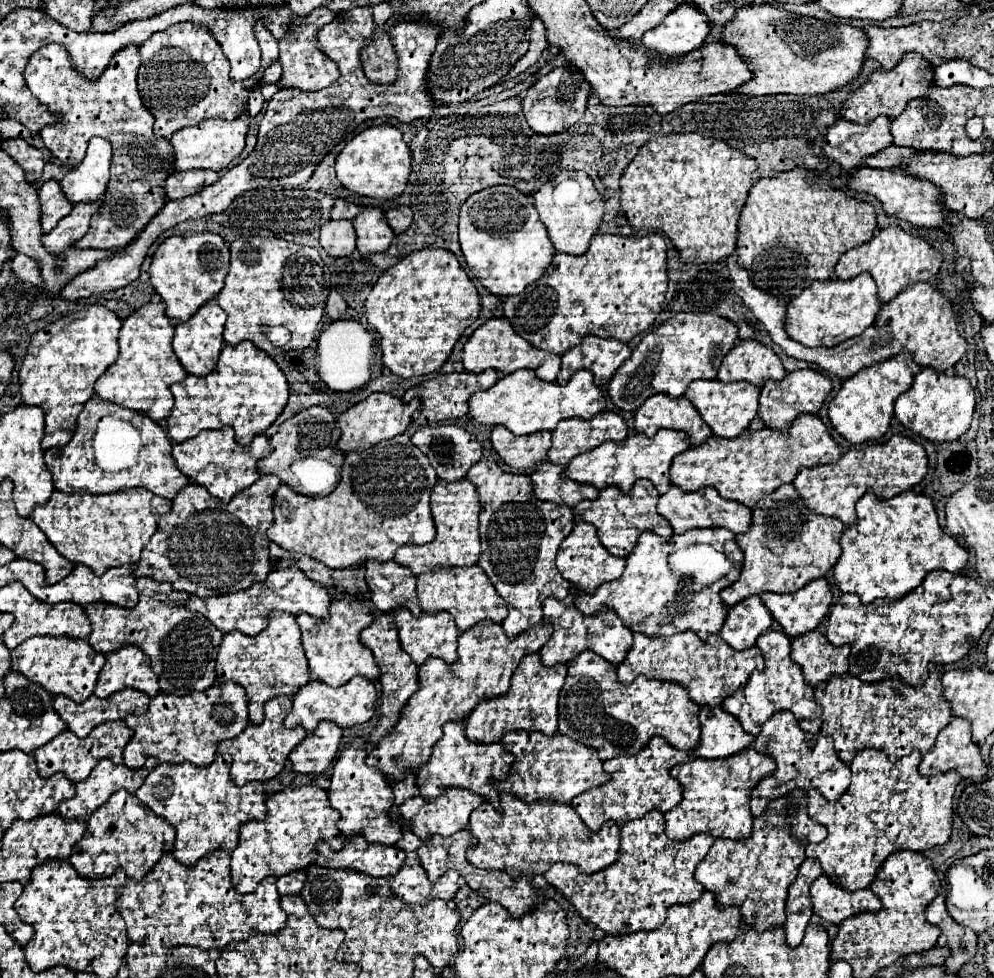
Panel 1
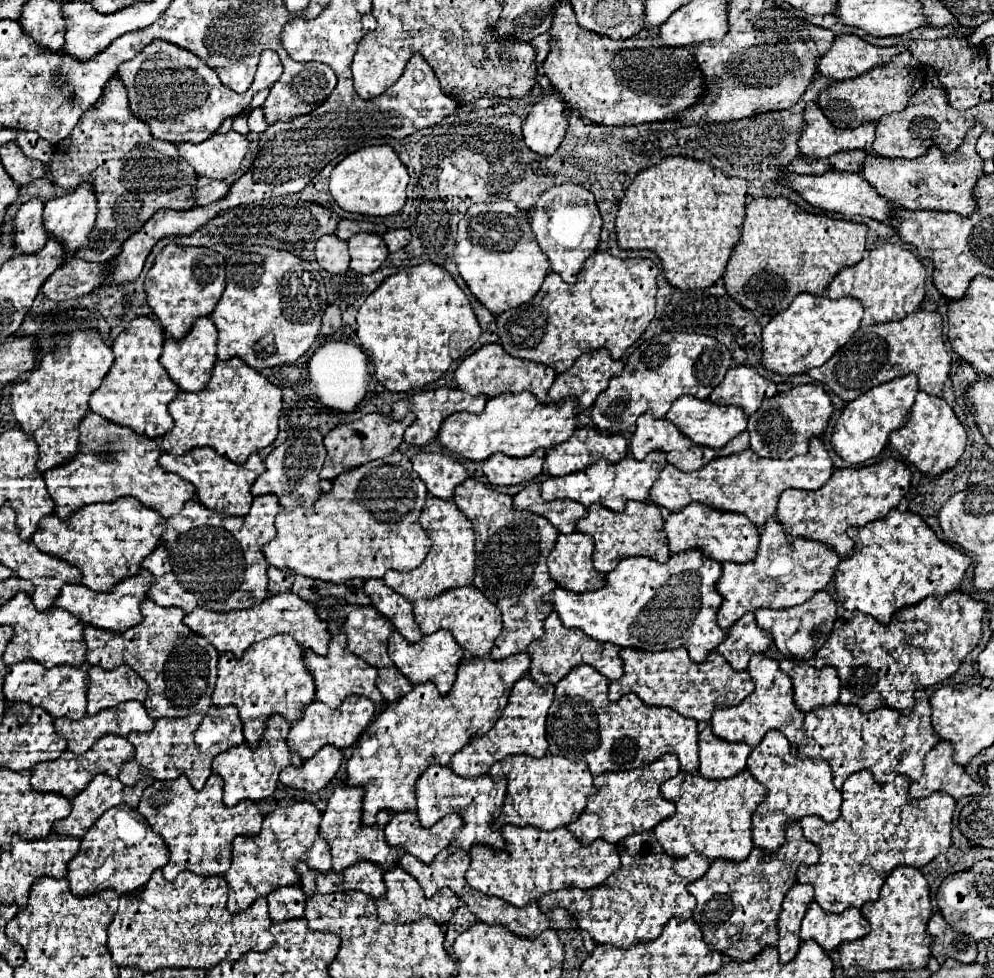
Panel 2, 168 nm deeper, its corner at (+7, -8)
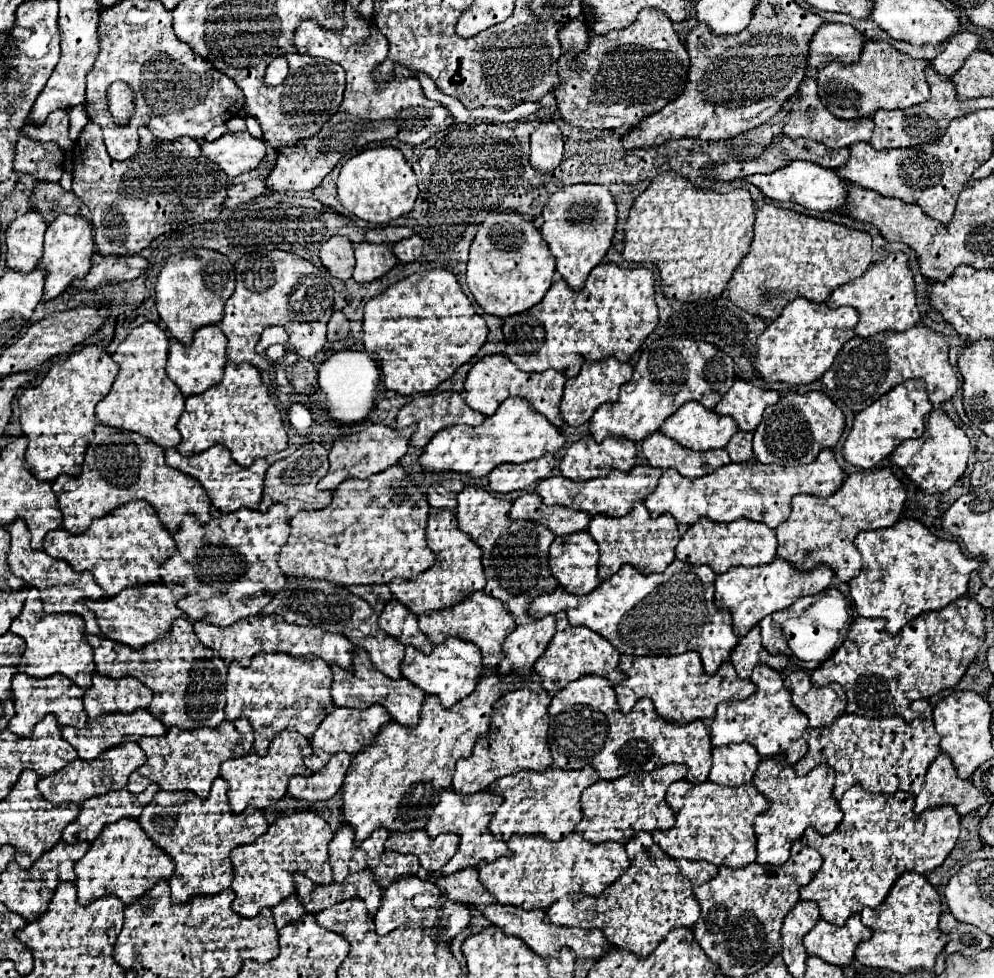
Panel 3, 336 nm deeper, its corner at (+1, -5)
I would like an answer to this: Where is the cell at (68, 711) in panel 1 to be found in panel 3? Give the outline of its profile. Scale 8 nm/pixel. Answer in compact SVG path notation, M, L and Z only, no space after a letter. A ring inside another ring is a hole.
M136 710L132 714L106 714L106 716L98 716L94 720L88 722L86 728L72 728L72 726L64 726L62 728L62 736L66 742L70 742L76 752L78 758L82 760L96 760L104 750L110 750L118 744L126 742L126 736L134 736L134 738L142 738L142 736L162 736L166 734L168 728L156 720L154 716L150 716L148 710Z

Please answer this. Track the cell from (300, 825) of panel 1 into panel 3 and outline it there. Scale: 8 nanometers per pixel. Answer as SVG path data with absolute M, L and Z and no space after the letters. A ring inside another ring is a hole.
M294 812L276 820L256 842L236 846L230 856L234 866L234 882L230 888L236 894L232 910L242 918L254 918L262 908L276 906L292 896L292 876L296 872L314 884L332 884L328 851L332 838L334 832L318 812Z

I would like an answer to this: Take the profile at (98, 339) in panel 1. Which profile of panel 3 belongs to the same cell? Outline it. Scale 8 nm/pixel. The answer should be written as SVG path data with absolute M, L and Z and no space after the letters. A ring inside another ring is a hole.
M84 346L80 352L72 352L52 364L44 380L34 388L26 388L18 398L20 424L28 438L26 468L34 472L38 480L54 482L60 474L78 476L82 472L84 454L98 424L94 408L110 392L116 374L118 364L110 354L100 346Z

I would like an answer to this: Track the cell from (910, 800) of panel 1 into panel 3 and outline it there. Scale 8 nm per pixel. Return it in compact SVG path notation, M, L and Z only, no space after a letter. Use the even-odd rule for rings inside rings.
M856 786L844 792L842 802L844 818L832 834L822 836L814 828L804 834L806 844L820 852L824 864L818 876L800 890L800 900L816 902L822 920L836 926L842 926L852 914L860 914L862 908L878 908L900 874L928 874L938 868L960 834L960 816L952 806L914 814L914 796L908 792L882 796Z

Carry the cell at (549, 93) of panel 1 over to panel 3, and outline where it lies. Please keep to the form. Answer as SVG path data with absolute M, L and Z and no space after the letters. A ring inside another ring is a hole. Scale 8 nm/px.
M540 122L530 138L530 164L534 170L546 174L552 172L564 154L562 132L554 122Z

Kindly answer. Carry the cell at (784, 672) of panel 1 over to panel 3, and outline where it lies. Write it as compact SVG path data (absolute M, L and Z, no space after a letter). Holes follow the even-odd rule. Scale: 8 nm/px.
M758 666L754 668L750 680L756 684L756 694L742 702L722 702L716 708L716 716L710 728L712 746L716 748L732 742L748 742L758 750L762 758L784 756L788 764L796 764L796 760L800 760L808 750L808 744L802 740L802 734L808 728L806 716L792 706L790 692L784 688L782 674L778 674L776 670L768 666Z

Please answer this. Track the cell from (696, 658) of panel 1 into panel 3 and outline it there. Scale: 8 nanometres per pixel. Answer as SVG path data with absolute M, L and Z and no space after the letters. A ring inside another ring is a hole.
M686 652L680 656L620 656L620 670L626 674L626 678L616 684L614 690L618 706L624 714L628 714L640 698L648 696L654 702L656 712L664 716L664 720L676 724L714 718L716 706L720 702L730 704L746 700L756 692L756 686L750 680L736 676L730 662L722 664L714 676L706 674L698 652Z

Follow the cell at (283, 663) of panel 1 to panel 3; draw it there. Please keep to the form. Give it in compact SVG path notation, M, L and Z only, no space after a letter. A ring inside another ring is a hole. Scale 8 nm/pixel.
M258 654L252 658L250 668L232 662L226 682L226 720L234 722L236 718L248 718L254 730L254 752L266 756L268 744L282 730L300 732L308 740L314 736L324 716L334 710L330 686L332 670L318 658L306 662L288 654Z

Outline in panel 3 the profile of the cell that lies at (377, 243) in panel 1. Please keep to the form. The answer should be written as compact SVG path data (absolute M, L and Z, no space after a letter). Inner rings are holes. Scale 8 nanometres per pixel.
M362 242L356 246L356 282L374 282L390 272L398 264L398 258L392 252L390 244L370 244Z

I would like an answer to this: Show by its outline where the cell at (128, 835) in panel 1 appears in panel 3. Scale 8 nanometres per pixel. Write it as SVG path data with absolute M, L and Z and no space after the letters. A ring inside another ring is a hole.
M122 818L114 824L108 824L98 840L92 842L90 850L82 856L82 860L78 860L76 864L76 888L78 888L78 902L82 906L102 898L102 896L118 896L126 906L132 904L138 896L144 896L158 880L170 880L170 876L174 874L174 862L170 860L170 856L164 850L158 850L154 846L154 842L146 836L146 832L140 828L140 824L136 820L130 818Z

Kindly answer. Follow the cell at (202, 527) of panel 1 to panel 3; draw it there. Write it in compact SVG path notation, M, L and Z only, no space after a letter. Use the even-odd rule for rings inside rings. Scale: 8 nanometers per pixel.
M272 504L266 514L246 508L230 514L214 514L208 524L186 516L180 528L184 532L198 532L198 536L196 542L186 536L184 540L190 544L162 564L162 582L188 586L192 590L178 602L178 608L188 614L190 622L206 620L216 626L230 626L242 618L256 616L274 594L284 588L286 576L278 568L276 558L288 540L290 524L282 504ZM206 588L212 590L206 592Z

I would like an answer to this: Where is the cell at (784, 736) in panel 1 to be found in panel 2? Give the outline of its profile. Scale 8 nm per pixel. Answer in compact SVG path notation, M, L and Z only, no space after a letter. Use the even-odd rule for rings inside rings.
M780 731L764 735L748 757L748 771L768 787L768 795L752 815L752 841L764 851L776 851L784 843L784 823L788 817L794 821L806 815L818 815L824 821L836 821L840 817L842 793L832 783L832 769L822 759L800 759L790 751L790 743Z

